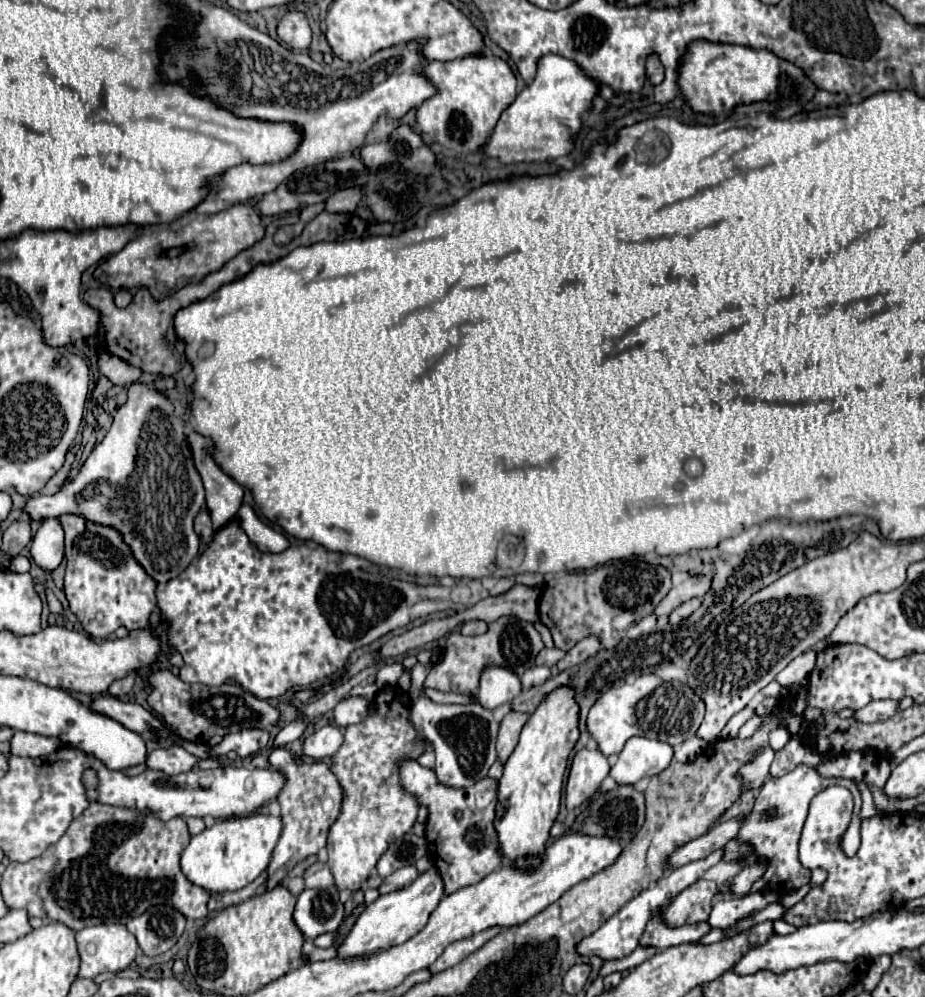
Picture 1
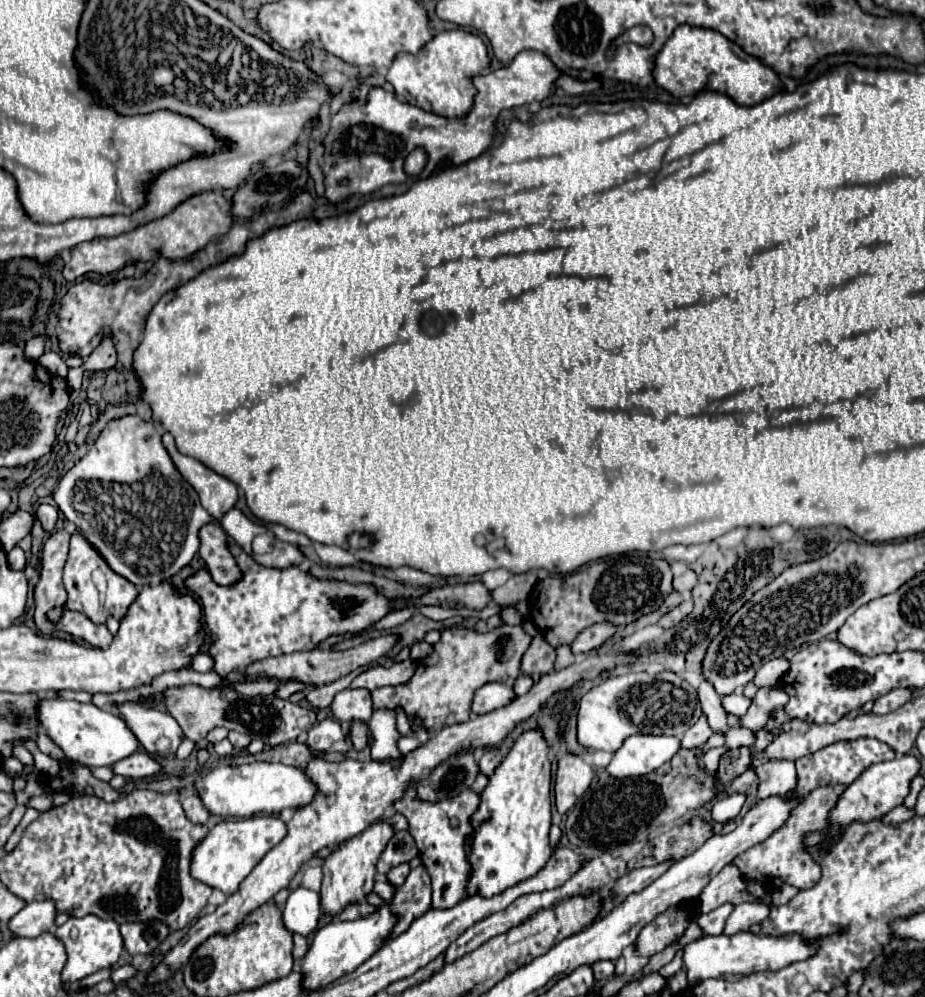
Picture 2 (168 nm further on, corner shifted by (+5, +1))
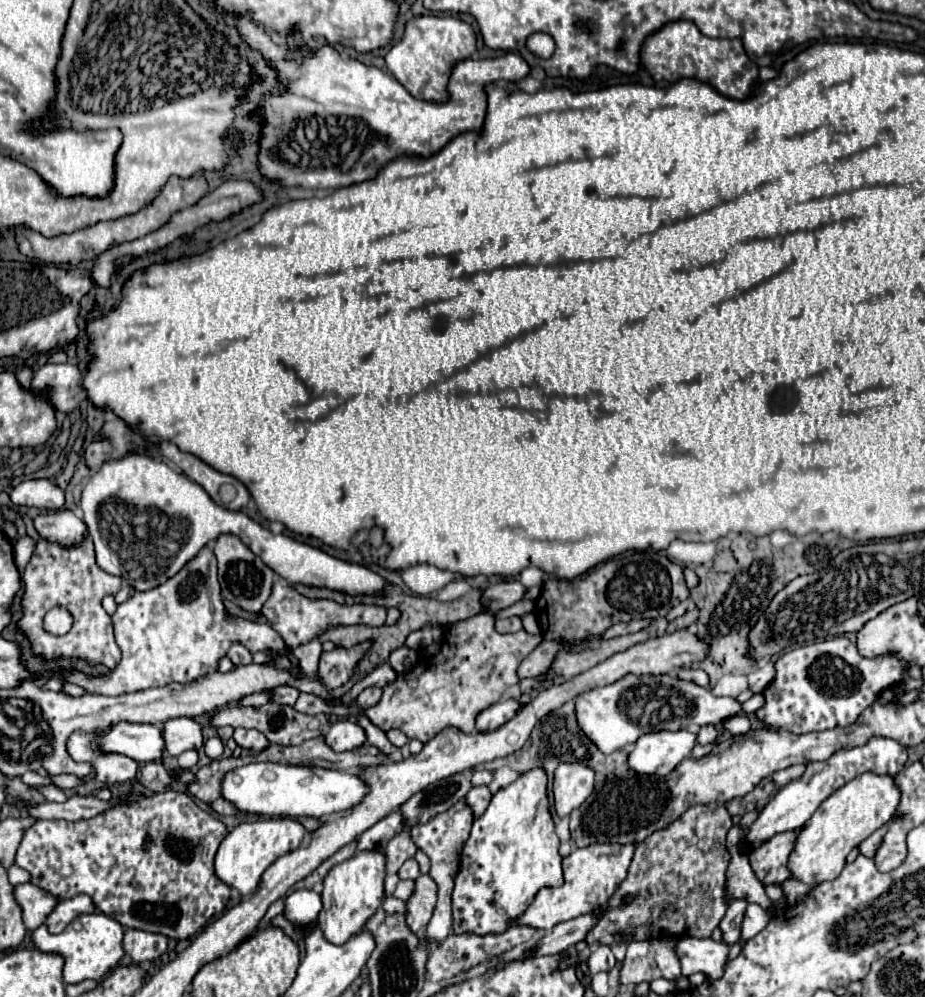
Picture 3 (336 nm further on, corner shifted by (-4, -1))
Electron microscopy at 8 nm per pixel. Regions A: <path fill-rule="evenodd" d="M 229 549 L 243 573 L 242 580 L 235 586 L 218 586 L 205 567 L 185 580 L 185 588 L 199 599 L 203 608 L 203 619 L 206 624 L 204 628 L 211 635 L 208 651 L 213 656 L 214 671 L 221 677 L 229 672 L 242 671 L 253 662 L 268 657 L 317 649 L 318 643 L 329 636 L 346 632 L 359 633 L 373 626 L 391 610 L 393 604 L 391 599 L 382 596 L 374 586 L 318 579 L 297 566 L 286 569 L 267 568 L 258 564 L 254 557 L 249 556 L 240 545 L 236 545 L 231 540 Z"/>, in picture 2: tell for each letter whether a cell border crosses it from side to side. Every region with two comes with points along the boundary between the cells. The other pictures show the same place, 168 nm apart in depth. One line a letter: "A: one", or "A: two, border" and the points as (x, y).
A: one

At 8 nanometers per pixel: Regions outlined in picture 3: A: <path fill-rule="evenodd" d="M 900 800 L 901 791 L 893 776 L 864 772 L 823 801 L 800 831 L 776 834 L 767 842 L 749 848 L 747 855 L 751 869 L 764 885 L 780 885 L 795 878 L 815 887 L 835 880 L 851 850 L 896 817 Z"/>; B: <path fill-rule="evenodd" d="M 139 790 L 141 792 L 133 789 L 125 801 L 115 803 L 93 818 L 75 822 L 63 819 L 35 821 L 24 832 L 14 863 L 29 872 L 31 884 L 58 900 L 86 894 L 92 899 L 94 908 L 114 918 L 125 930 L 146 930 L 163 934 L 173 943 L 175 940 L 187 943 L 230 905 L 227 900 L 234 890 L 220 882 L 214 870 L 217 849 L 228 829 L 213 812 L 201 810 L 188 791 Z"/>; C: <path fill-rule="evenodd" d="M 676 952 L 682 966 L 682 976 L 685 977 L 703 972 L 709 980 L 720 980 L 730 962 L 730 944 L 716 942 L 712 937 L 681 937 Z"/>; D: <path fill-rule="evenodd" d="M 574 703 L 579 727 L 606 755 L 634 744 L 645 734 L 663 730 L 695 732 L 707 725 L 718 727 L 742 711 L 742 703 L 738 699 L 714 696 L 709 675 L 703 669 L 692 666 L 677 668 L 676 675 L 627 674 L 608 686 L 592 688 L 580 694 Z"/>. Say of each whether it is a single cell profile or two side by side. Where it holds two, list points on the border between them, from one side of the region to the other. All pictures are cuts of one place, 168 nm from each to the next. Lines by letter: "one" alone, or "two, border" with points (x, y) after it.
A: two, border (799, 831), (796, 834), (794, 847), (788, 857), (788, 869), (793, 877)
B: one
C: one
D: two, border (675, 675), (682, 679), (699, 683), (709, 689)

